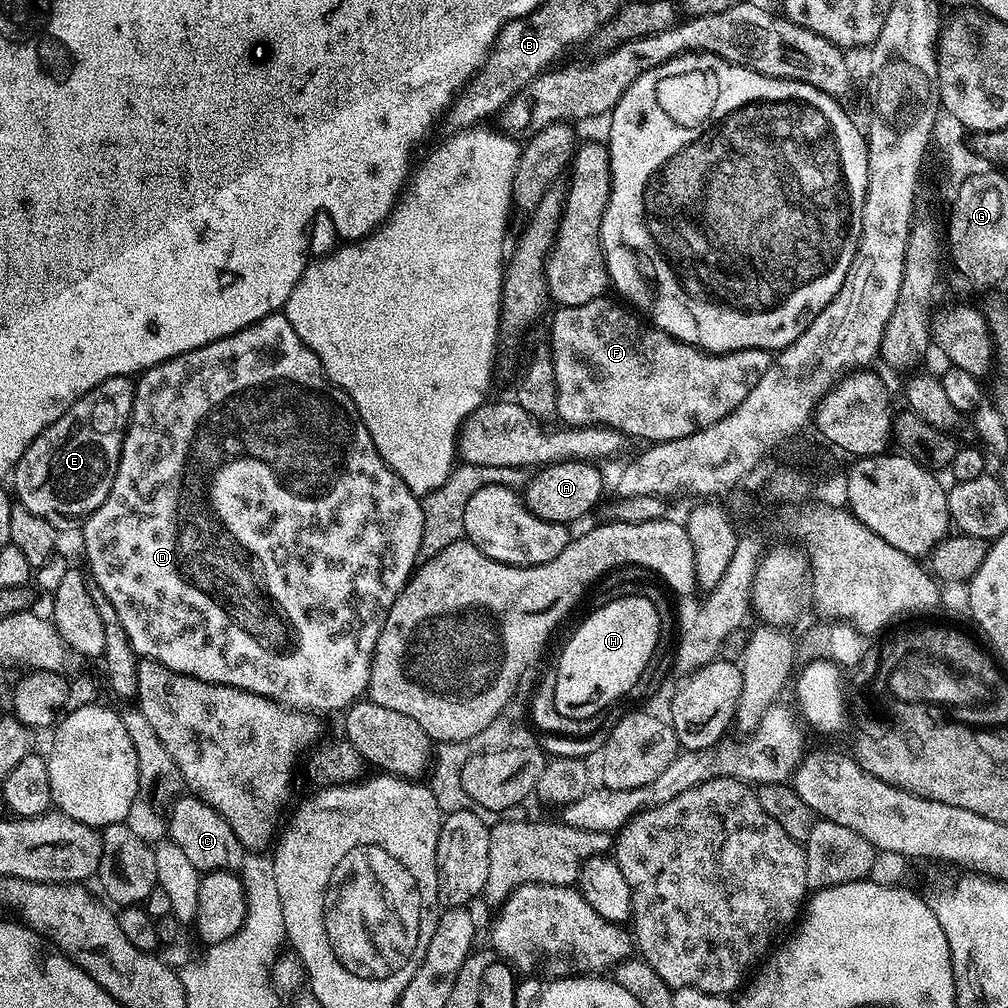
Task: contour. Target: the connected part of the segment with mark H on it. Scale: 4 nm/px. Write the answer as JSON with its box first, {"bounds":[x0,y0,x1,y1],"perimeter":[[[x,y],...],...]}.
{"bounds":[552,596,659,716],"perimeter":[[[620,596],[592,612],[564,644],[556,664],[552,702],[560,716],[596,716],[615,700],[627,697],[646,670],[659,638],[658,610],[642,596]]]}

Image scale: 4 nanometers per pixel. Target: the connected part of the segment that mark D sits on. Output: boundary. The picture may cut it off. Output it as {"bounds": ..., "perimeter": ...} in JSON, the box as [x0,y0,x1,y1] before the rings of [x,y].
{"bounds":[83,312,424,714],"perimeter":[[[271,312],[266,318],[254,322],[226,338],[218,338],[206,346],[178,354],[166,362],[156,364],[153,368],[139,373],[132,393],[132,415],[128,417],[128,426],[124,429],[124,445],[118,462],[118,474],[114,474],[114,486],[110,486],[110,494],[106,498],[106,502],[102,502],[102,506],[98,506],[98,510],[91,512],[83,521],[84,556],[88,559],[89,569],[87,568],[87,571],[90,573],[91,583],[100,588],[106,598],[110,598],[110,606],[114,606],[114,610],[118,614],[118,622],[122,622],[122,626],[126,630],[126,638],[130,638],[130,646],[134,646],[137,657],[145,660],[156,660],[162,666],[166,666],[178,674],[193,676],[202,682],[241,688],[297,710],[309,710],[317,714],[336,711],[339,713],[341,710],[351,708],[367,693],[372,655],[376,649],[378,634],[386,622],[386,614],[390,614],[390,606],[394,606],[398,594],[406,586],[409,576],[412,575],[421,559],[420,547],[422,546],[424,516],[420,503],[421,497],[415,496],[406,486],[406,482],[402,482],[402,478],[398,478],[398,474],[394,474],[394,470],[384,461],[382,454],[378,454],[378,450],[374,446],[374,438],[370,438],[370,430],[366,430],[366,422],[362,422],[354,402],[350,402],[347,394],[324,375],[322,362],[318,362],[314,350],[310,350],[310,346],[306,346],[306,342],[302,342],[302,338],[298,338],[298,334],[294,334],[294,326],[290,326],[286,317],[280,312]]]}

